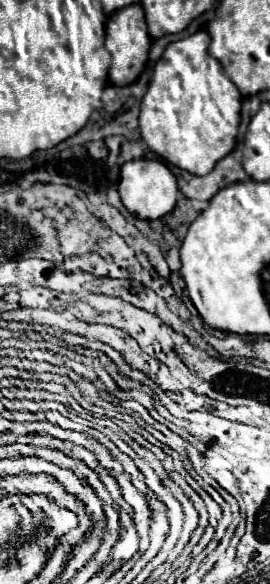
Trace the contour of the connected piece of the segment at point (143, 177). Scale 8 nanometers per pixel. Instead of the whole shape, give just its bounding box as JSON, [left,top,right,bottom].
[119,160,177,220]

